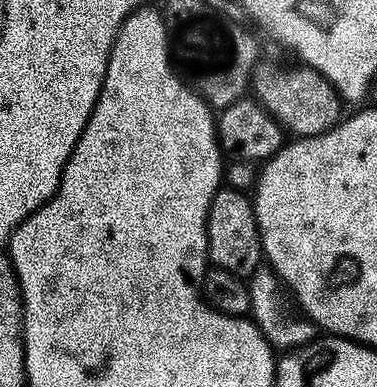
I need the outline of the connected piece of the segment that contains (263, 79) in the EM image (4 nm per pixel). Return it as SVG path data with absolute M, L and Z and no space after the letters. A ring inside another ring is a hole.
M260 59L251 73L250 91L269 115L298 137L315 137L325 133L334 128L343 116L343 102L330 80L302 63L290 69L281 67L276 61Z

